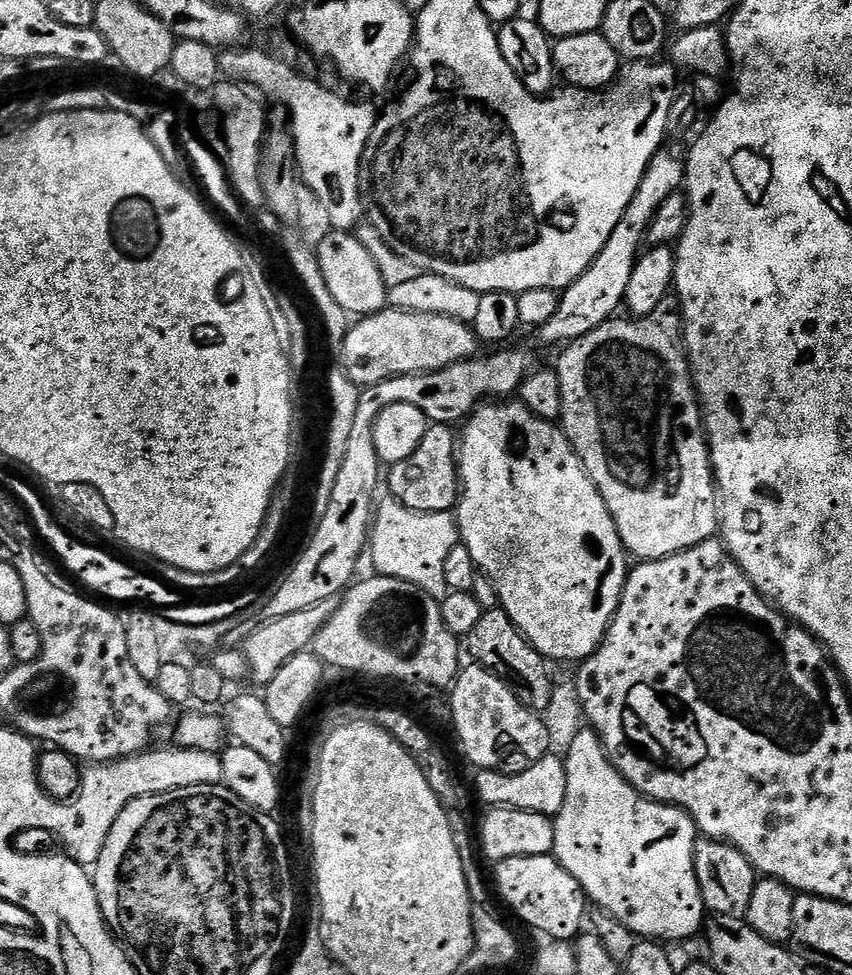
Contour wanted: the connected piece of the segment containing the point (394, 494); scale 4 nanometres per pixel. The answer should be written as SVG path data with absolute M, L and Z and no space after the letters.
M429 423L426 438L418 450L386 472L386 488L390 496L414 512L449 512L457 507L462 485L458 467L458 436L446 424Z

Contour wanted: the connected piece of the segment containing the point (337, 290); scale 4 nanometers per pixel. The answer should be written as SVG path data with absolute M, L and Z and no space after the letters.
M332 230L329 233L329 236L321 238L320 245L315 245L314 251L320 263L322 278L326 278L326 290L330 290L334 302L338 302L344 313L352 318L363 318L385 311L389 307L389 288L382 270L370 256L370 250L366 250L366 246L362 246L360 239L352 232Z

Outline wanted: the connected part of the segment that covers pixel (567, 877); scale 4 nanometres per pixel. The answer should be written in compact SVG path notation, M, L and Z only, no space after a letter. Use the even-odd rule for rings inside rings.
M555 855L506 858L499 861L495 868L496 884L500 887L501 898L530 927L545 932L545 937L553 940L571 941L581 935L586 924L586 913L589 911L590 904L578 878L574 878L574 874L567 872L556 860Z

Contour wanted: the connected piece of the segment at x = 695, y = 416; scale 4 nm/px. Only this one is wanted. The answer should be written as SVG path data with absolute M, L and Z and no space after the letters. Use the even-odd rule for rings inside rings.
M667 299L662 302L662 306L658 306L658 310L654 310L654 314L646 314L639 318L627 318L628 320L620 319L608 320L602 326L590 330L590 334L573 340L561 351L564 353L560 356L558 371L564 410L562 427L572 444L572 449L576 451L578 458L584 464L588 477L602 494L602 498L614 518L616 529L625 549L640 562L661 560L667 556L678 554L690 546L698 546L717 535L720 526L720 509L718 507L716 477L712 470L712 449L708 447L704 414L700 397L696 395L696 382L692 365L688 359L688 349L684 343L684 321L679 307L671 299Z

